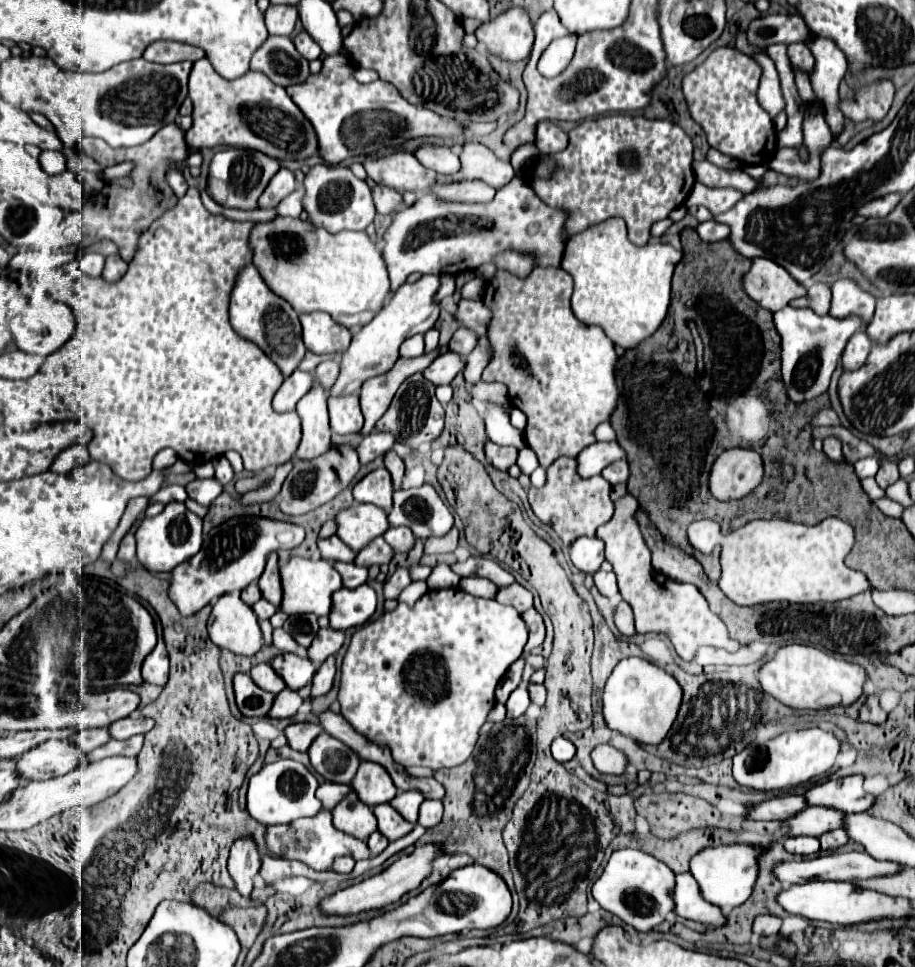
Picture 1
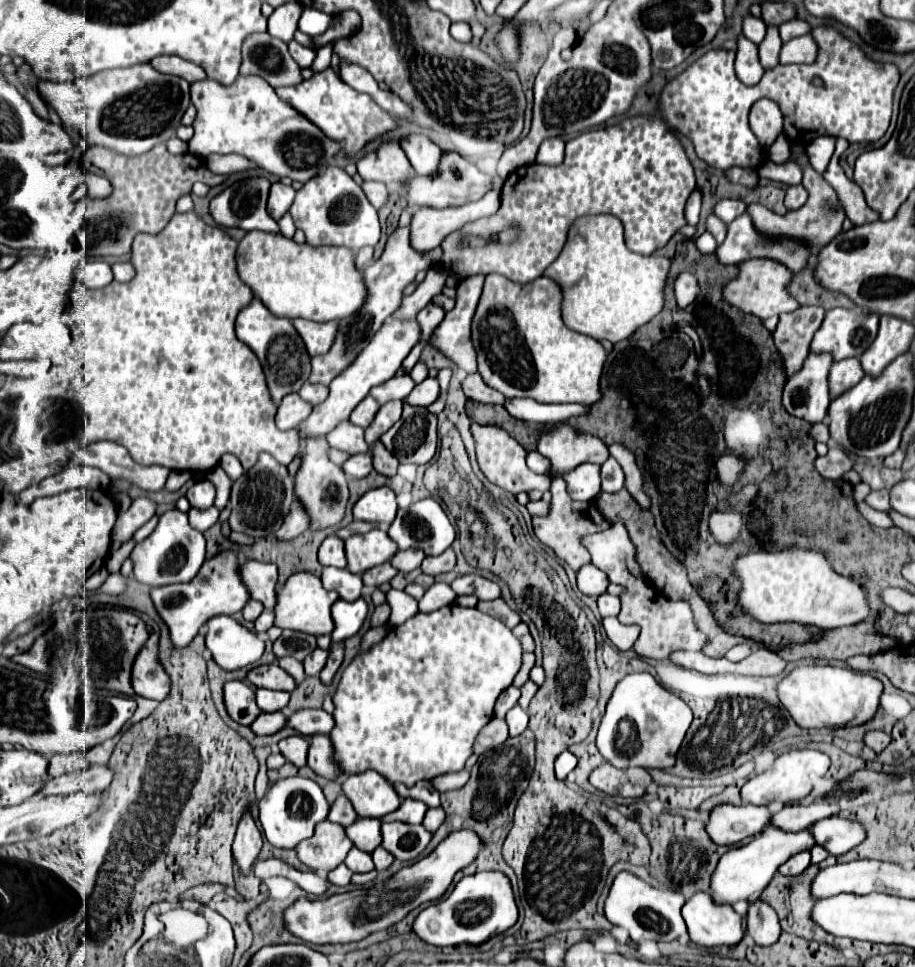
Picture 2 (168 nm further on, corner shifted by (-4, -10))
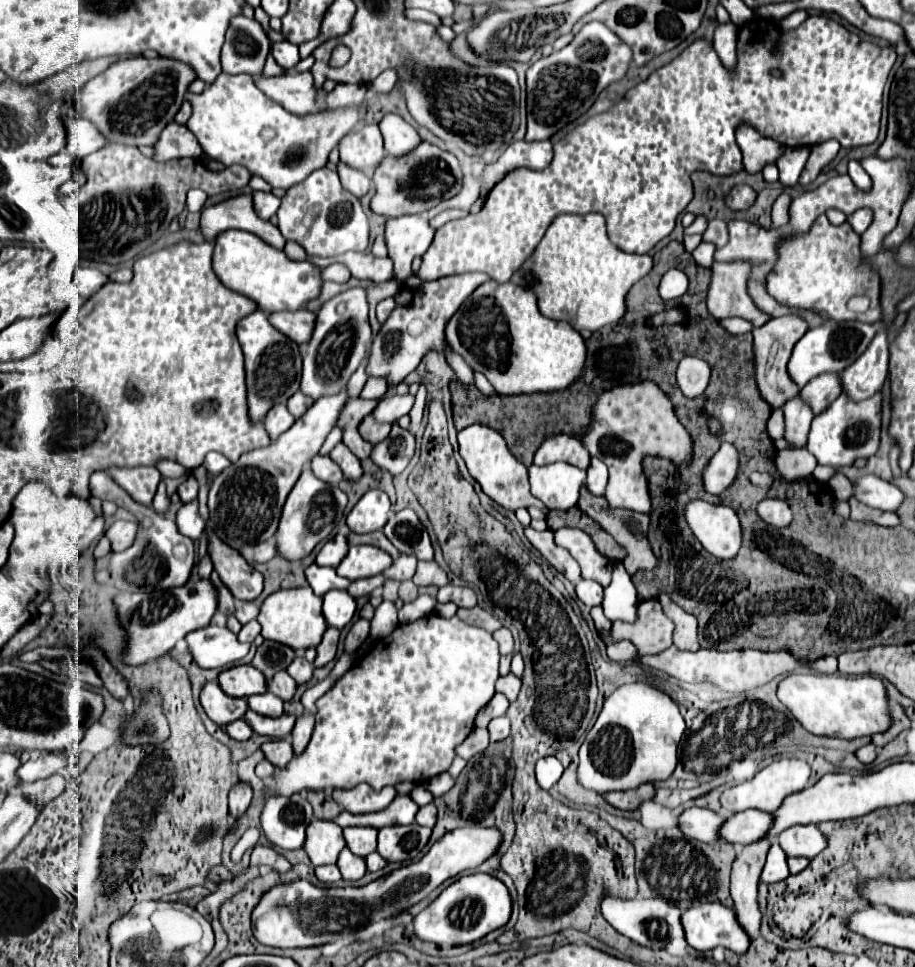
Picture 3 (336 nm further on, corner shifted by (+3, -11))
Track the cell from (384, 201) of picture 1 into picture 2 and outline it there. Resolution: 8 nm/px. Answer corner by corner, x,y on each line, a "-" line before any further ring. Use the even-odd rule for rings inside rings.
364,181
364,183
362,183
362,189
364,189
368,201
370,201
376,209
380,209
380,207
386,203
386,199
388,199
386,185
380,183
380,181

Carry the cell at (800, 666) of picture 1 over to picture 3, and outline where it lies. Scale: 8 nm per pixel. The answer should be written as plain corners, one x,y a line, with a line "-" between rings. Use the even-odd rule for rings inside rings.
802,668
791,672
779,682
777,698
789,708
789,712
797,718
797,722
811,734
821,736
837,736
837,738
859,738
877,732
885,732
889,728
889,712
887,712
887,696
885,686
875,676
842,676
839,671
831,674
819,674
810,668

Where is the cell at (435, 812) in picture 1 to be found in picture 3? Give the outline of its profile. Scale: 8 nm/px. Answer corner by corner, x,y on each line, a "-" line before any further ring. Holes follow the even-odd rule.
433,802
429,806
419,808
419,812
415,816
415,822
421,824
421,826
427,826
427,828
433,828
435,826
435,820
437,820
437,808
435,808

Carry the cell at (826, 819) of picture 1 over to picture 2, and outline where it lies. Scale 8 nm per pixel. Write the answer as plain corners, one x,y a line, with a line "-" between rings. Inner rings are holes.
764,829
760,833
760,837
752,839
748,845
744,847
736,847
730,849
728,853
724,853
720,857
720,863
712,875
712,897
716,903
734,903
734,901
752,901
758,899
760,893
764,891
764,887
772,881
774,873
778,871
778,867
788,861
792,855
812,849
814,839
808,831
800,831
800,833
784,833
780,829

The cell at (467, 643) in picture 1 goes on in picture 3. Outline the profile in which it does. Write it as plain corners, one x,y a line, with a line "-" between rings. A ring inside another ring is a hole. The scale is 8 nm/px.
429,614
415,622
399,624
389,638
377,640
373,648
317,700
313,738
305,754
295,756
293,762
277,774
277,788
273,794
353,788
361,782
381,790
405,780
421,784
447,772
457,756
455,748
473,730
477,712
495,694
499,658
499,644
493,634
467,624
457,618
457,614
451,618

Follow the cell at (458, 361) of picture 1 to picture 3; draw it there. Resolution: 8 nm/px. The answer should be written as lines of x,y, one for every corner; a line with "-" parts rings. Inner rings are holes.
409,392
403,394
403,396
395,394
391,398
381,400
381,404
377,404
377,408
373,410
373,414
375,414
375,418
379,422
395,422
397,418
409,414
411,408
413,408
413,404
415,404
415,396
413,394
409,394

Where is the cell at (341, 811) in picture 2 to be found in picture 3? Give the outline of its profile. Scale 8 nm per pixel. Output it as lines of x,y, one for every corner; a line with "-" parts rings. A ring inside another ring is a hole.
397,794
395,800
381,812
369,812
369,814
349,814
341,812
333,822
341,828
347,826
371,826
371,828
381,828
381,826
393,826
393,824
411,824
415,822
419,806
407,796
407,794

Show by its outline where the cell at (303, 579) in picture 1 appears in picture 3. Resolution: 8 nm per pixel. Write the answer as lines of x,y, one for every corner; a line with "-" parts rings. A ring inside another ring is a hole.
309,586
303,588
287,588
277,590
271,596
265,598
261,612
257,616
257,622
263,628
265,640
279,640
281,644
293,646
295,650
305,650
309,646
317,646
327,630
323,612
321,612
321,596
313,594

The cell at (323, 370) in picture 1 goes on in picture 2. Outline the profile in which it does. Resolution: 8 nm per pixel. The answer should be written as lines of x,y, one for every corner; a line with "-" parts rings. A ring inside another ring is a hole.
304,383
302,389
298,391
300,397
304,397
304,401
308,401
310,405
318,405
328,397
328,387
324,385
312,385
312,383

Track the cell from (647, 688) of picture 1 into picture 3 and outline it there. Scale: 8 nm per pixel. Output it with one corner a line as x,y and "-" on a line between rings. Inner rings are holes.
647,682
617,688
579,750
579,782
599,794
631,790
643,782
667,780
677,766
677,746
685,732
685,720
677,704

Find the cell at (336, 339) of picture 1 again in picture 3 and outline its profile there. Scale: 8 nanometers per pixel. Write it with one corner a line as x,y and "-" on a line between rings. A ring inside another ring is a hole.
297,310
297,312
281,312
281,314
271,314
269,322
277,326
285,336
289,336
297,344
305,344
311,340
311,334
315,330
315,320
317,314
311,310

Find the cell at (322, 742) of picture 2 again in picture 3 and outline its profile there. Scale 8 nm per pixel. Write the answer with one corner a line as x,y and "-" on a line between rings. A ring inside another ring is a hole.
299,716
297,718
297,726
293,728
293,750
295,754
303,754
309,740
311,740
311,734
313,734
313,726
315,726
315,718
313,716

